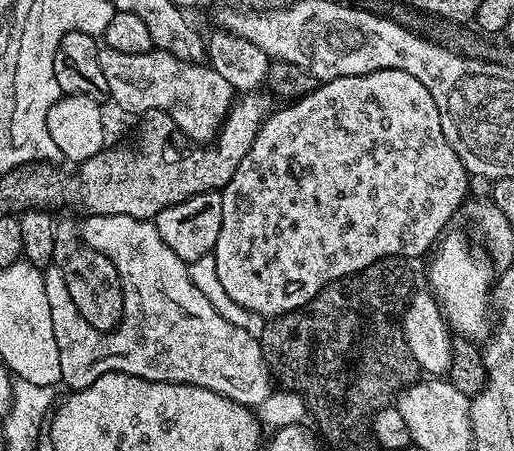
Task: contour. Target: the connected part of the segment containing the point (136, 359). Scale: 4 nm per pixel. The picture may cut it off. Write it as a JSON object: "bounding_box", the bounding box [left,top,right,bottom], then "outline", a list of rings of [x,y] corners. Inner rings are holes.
{"bounding_box":[44,213,269,407],"outline":[[[98,213],[86,216],[86,221],[80,222],[79,228],[81,238],[92,247],[95,251],[99,251],[103,255],[107,255],[107,259],[111,259],[111,263],[115,263],[117,274],[121,280],[121,290],[123,291],[123,315],[121,322],[116,329],[109,333],[100,333],[95,327],[91,327],[87,323],[87,319],[80,315],[75,303],[68,294],[67,283],[63,280],[63,275],[56,266],[50,266],[45,272],[44,290],[47,295],[57,295],[57,333],[55,335],[55,343],[59,347],[59,363],[61,364],[61,381],[69,384],[70,390],[76,391],[87,387],[97,378],[101,378],[104,374],[121,373],[135,375],[137,378],[151,379],[152,381],[170,381],[171,383],[183,383],[184,385],[194,385],[195,387],[203,387],[207,391],[215,391],[219,395],[223,395],[232,401],[238,401],[240,405],[248,405],[250,407],[258,407],[265,399],[269,397],[268,377],[266,377],[265,365],[262,365],[261,355],[257,352],[257,347],[253,341],[246,337],[245,333],[241,333],[242,329],[235,329],[230,323],[226,314],[221,314],[216,304],[207,299],[207,295],[203,295],[203,291],[199,291],[199,287],[195,287],[195,283],[189,274],[189,265],[179,259],[179,255],[175,255],[175,251],[171,251],[171,247],[167,247],[167,243],[163,243],[163,239],[159,239],[159,231],[156,224],[152,220],[144,221],[143,219],[135,219],[131,215],[99,215]]]}

